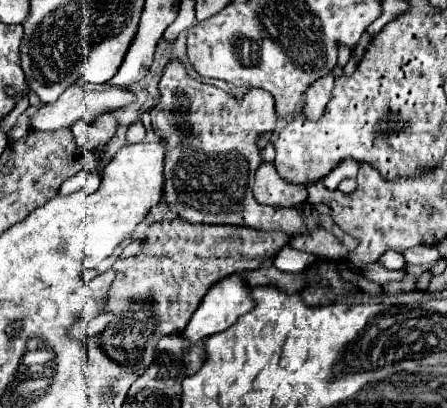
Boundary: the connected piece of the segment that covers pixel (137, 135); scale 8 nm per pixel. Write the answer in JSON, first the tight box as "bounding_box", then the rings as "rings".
{"bounding_box":[126,123,146,144],"rings":[[[142,123],[132,124],[126,133],[127,144],[136,144],[141,142],[146,136],[146,128]]]}

